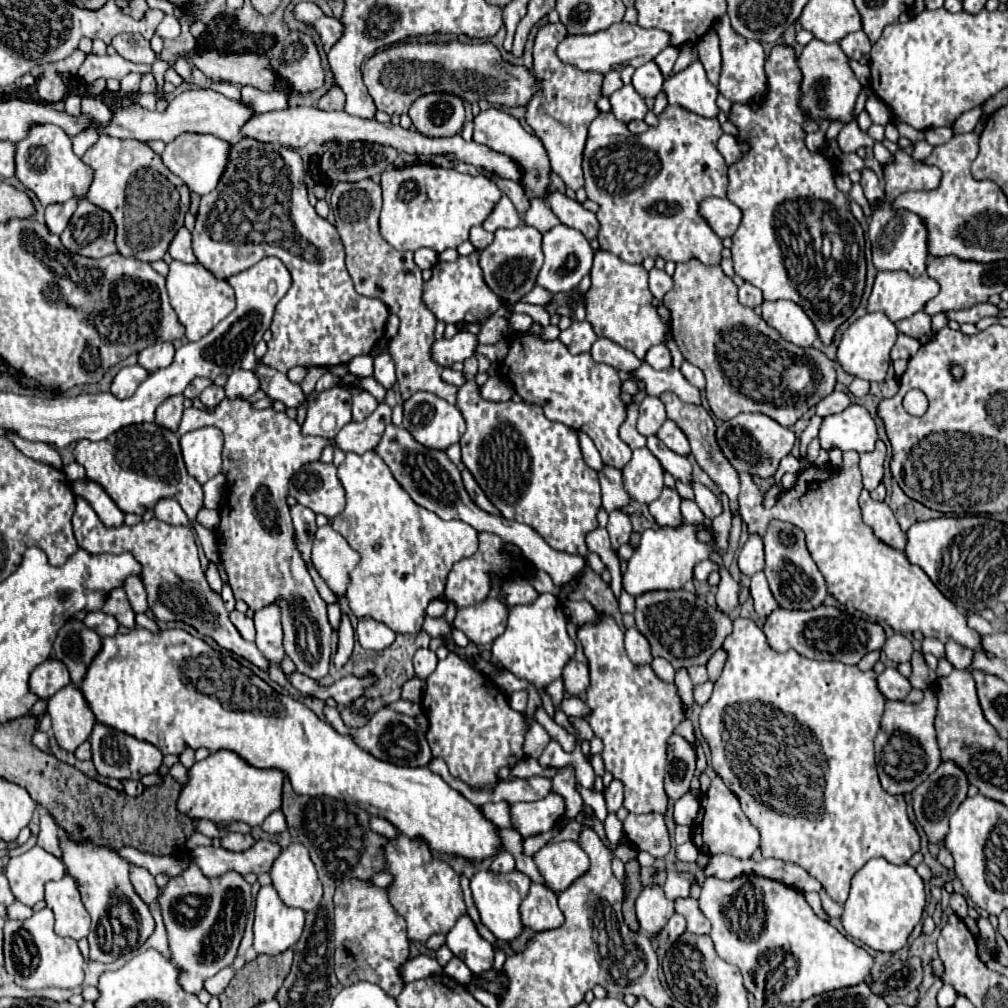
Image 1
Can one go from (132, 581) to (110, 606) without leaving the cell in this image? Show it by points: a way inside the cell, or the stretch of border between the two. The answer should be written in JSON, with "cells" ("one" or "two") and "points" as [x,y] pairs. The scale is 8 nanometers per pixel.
{"cells":"two","points":[[123,587],[136,613]]}

